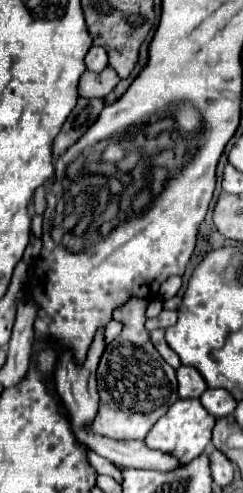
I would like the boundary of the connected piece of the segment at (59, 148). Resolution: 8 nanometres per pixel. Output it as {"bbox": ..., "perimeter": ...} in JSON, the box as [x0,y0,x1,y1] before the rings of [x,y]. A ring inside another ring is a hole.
{"bbox":[52,98,104,158],"perimeter":[[[80,98],[78,104],[74,106],[74,110],[70,112],[70,116],[66,118],[60,134],[54,138],[52,156],[58,158],[66,148],[70,148],[94,124],[94,120],[102,108],[104,108],[104,102],[98,98],[92,98],[92,100]]]}

